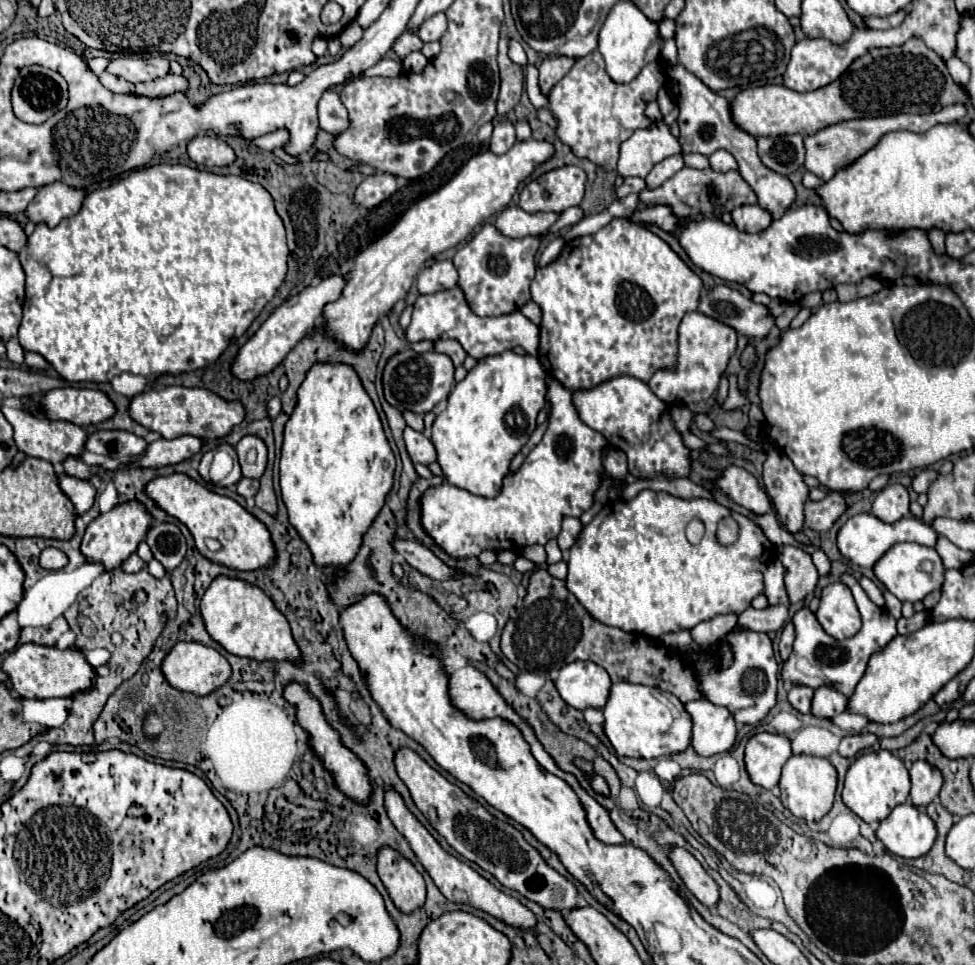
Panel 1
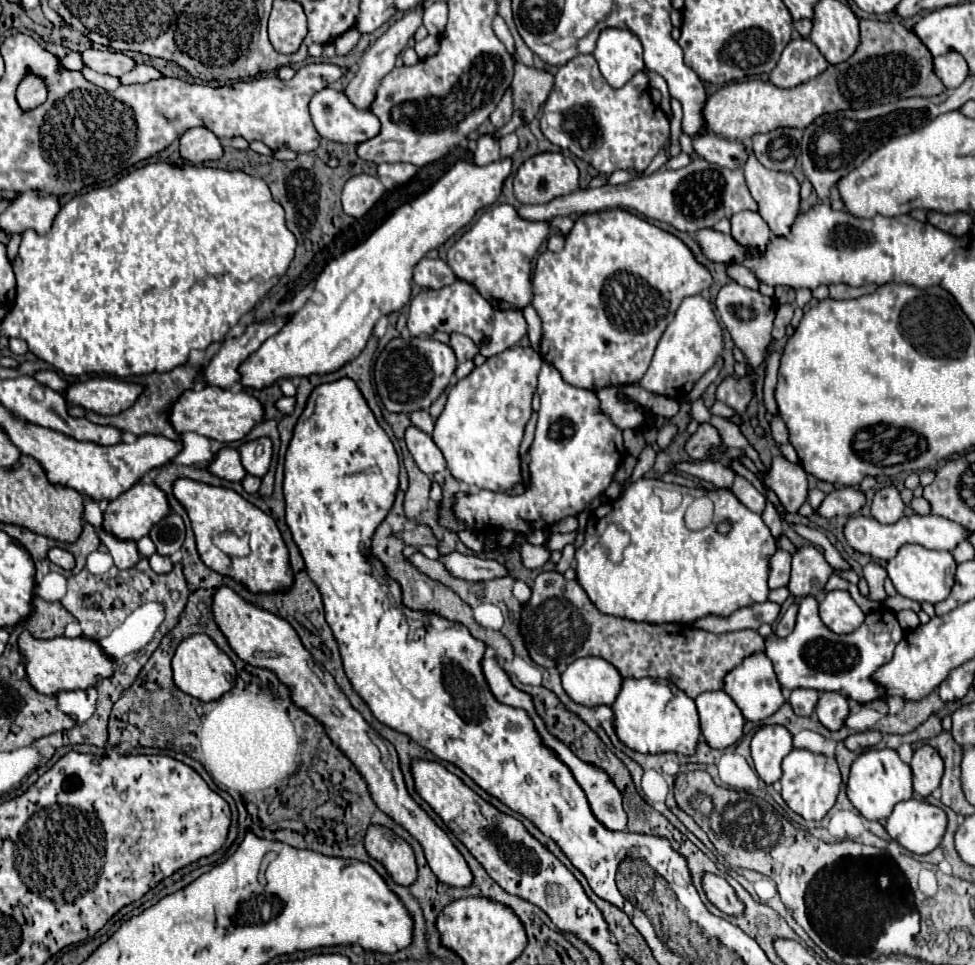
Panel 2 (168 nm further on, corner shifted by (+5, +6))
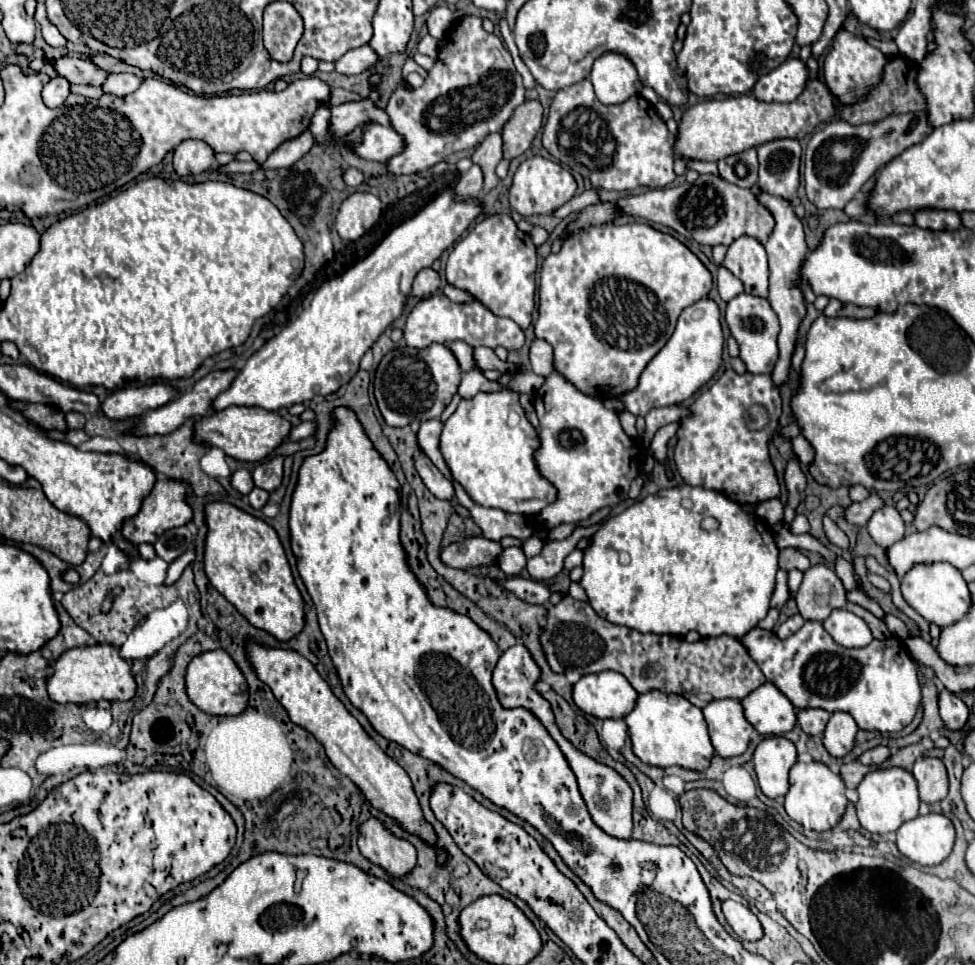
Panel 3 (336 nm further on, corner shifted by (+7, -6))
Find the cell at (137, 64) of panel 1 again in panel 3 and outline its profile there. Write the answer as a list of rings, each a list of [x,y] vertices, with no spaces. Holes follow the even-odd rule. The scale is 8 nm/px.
[[[58,58],[58,60],[54,60],[54,68],[70,84],[102,86],[108,78],[108,72],[98,68],[94,62],[82,60],[82,58]]]

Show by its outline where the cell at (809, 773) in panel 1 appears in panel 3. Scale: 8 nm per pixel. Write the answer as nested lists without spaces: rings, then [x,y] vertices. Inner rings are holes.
[[[796,762],[790,770],[790,788],[788,788],[788,794],[784,796],[784,808],[792,820],[802,824],[804,830],[824,832],[824,830],[830,830],[832,826],[836,826],[838,820],[842,818],[846,804],[848,804],[844,792],[846,792],[846,786],[842,782],[842,778],[838,774],[830,772],[830,768],[826,764]]]

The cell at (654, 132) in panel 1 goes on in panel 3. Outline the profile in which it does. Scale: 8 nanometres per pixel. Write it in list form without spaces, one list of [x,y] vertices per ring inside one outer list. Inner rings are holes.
[[[688,160],[688,168],[696,170],[698,174],[716,174],[716,162],[708,160]]]

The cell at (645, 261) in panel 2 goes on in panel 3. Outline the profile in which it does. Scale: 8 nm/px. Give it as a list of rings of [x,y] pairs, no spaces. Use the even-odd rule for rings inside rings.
[[[632,222],[632,224],[600,224],[600,226],[590,226],[590,228],[582,228],[582,230],[574,230],[574,234],[570,234],[564,244],[562,250],[558,254],[550,254],[540,270],[540,286],[538,286],[538,296],[540,296],[540,304],[538,304],[538,320],[534,324],[534,332],[536,338],[546,340],[552,348],[554,348],[554,368],[558,374],[562,374],[570,384],[574,384],[580,392],[606,400],[606,398],[616,398],[622,396],[630,390],[634,390],[638,386],[640,374],[642,370],[648,366],[648,362],[658,354],[658,350],[668,342],[668,338],[674,332],[676,320],[680,316],[680,312],[688,306],[692,306],[694,302],[702,300],[708,296],[708,292],[712,290],[712,276],[706,270],[706,266],[682,244],[678,242],[674,236],[664,234],[654,230],[648,224],[640,224],[640,222]]]

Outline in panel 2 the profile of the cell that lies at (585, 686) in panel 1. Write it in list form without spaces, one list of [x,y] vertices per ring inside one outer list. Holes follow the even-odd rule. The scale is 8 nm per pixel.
[[[578,658],[562,674],[562,686],[578,704],[610,706],[622,686],[622,676],[604,658]]]

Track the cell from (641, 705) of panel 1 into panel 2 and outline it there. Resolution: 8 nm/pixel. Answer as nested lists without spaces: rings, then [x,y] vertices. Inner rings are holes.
[[[626,678],[622,690],[612,704],[616,732],[620,740],[642,754],[676,752],[692,756],[700,740],[700,718],[692,698],[672,684],[660,684],[652,678]]]

